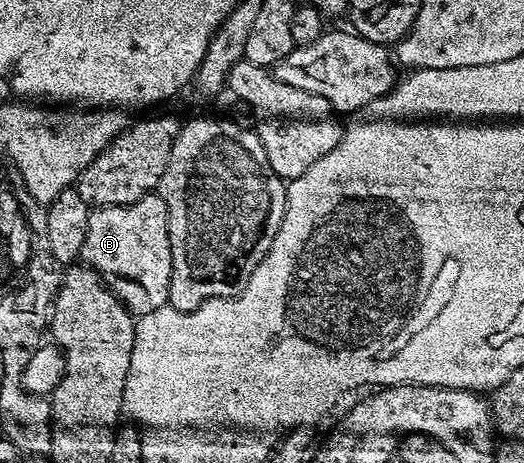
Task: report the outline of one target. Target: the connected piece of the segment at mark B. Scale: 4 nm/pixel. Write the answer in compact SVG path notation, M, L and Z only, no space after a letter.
M158 192L147 193L132 205L92 208L82 260L104 278L119 277L113 292L132 317L144 317L168 304L171 248L167 208Z

